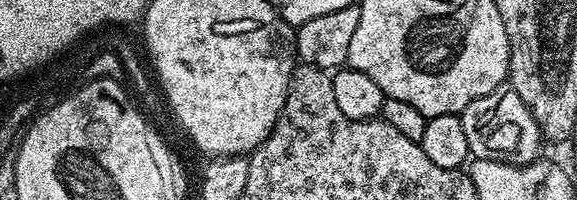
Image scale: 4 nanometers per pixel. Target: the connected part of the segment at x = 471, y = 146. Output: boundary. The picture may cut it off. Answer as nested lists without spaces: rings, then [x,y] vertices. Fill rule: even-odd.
[[[511,84],[499,86],[494,92],[474,100],[459,114],[462,129],[466,131],[466,144],[473,159],[492,158],[495,162],[527,164],[537,161],[542,135],[530,108],[518,96]]]

